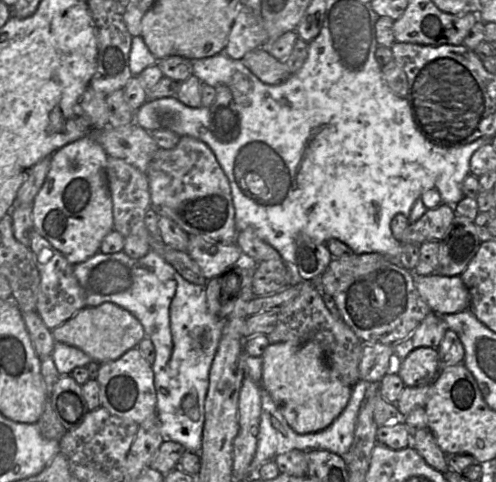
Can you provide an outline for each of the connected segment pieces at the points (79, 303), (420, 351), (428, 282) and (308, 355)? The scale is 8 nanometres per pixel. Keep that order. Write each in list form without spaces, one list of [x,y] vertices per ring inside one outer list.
[[[34,229],[30,233],[30,249],[40,274],[36,312],[52,331],[86,308],[85,294],[74,274],[74,266]]]
[[[419,347],[403,360],[399,360],[390,372],[396,373],[406,387],[422,387],[432,384],[439,373],[438,350]]]
[[[414,275],[414,281],[422,300],[436,314],[447,315],[469,310],[470,294],[460,275]]]
[[[319,343],[270,344],[262,358],[260,387],[271,396],[289,427],[297,434],[310,434],[329,427],[347,406],[352,388],[344,384],[326,362]]]

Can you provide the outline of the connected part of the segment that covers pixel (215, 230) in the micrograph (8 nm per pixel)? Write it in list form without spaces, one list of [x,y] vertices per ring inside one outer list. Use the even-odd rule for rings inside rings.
[[[182,136],[174,148],[159,148],[149,164],[147,176],[151,197],[150,208],[158,216],[171,219],[189,235],[198,235],[221,243],[235,242],[237,228],[230,183],[214,153],[204,142],[191,136]]]

